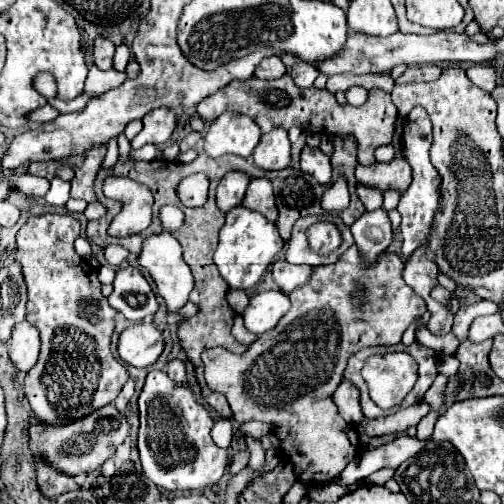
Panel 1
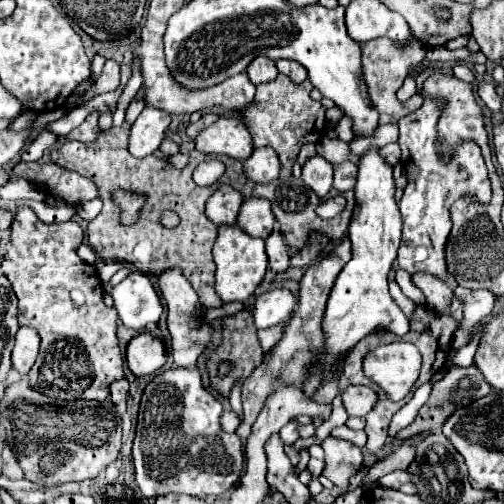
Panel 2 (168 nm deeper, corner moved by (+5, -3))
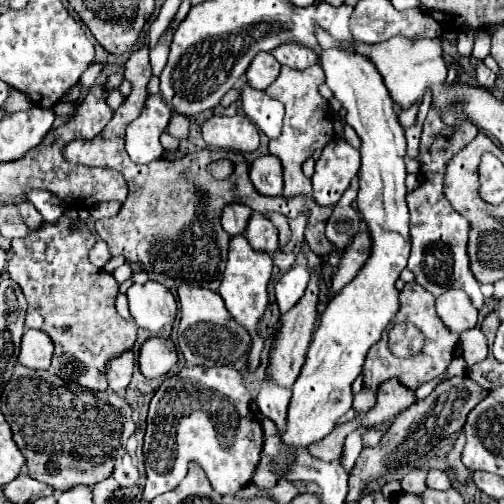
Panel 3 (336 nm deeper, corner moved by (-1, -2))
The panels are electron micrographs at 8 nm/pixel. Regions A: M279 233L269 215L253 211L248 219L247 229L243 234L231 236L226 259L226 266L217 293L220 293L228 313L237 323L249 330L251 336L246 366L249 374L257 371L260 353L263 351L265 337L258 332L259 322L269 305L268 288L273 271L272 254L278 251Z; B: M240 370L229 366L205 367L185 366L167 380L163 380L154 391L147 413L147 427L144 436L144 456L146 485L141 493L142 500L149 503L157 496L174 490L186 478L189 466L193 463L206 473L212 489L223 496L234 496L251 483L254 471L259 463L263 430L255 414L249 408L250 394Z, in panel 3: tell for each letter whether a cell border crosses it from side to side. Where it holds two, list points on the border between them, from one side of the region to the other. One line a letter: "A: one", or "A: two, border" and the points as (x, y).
A: two, border (245, 233), (244, 235), (253, 249), (263, 250), (271, 254)
B: one

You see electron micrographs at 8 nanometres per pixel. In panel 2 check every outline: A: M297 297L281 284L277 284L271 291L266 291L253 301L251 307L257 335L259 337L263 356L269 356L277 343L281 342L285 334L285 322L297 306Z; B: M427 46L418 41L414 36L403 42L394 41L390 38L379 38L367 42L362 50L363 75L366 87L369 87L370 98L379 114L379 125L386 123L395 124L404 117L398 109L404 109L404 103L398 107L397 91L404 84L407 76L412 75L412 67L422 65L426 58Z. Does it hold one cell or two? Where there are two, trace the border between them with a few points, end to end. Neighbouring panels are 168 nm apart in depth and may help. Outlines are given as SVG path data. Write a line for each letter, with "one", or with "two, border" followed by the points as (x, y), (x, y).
A: two, border (284, 323), (280, 322), (257, 330)
B: one

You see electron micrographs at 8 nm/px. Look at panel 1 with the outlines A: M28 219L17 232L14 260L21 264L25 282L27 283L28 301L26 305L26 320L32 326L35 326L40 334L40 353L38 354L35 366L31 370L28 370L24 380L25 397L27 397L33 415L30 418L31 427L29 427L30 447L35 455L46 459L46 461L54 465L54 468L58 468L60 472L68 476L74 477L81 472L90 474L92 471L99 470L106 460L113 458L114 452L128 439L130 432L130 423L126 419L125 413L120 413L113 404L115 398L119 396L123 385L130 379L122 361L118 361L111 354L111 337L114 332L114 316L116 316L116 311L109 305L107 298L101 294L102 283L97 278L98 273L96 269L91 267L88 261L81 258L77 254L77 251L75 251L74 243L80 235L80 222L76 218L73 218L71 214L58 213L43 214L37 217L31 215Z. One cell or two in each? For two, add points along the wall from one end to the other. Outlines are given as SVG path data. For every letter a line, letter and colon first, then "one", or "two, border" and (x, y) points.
A: two, border (112, 404), (100, 407), (65, 426), (44, 426), (33, 415)

